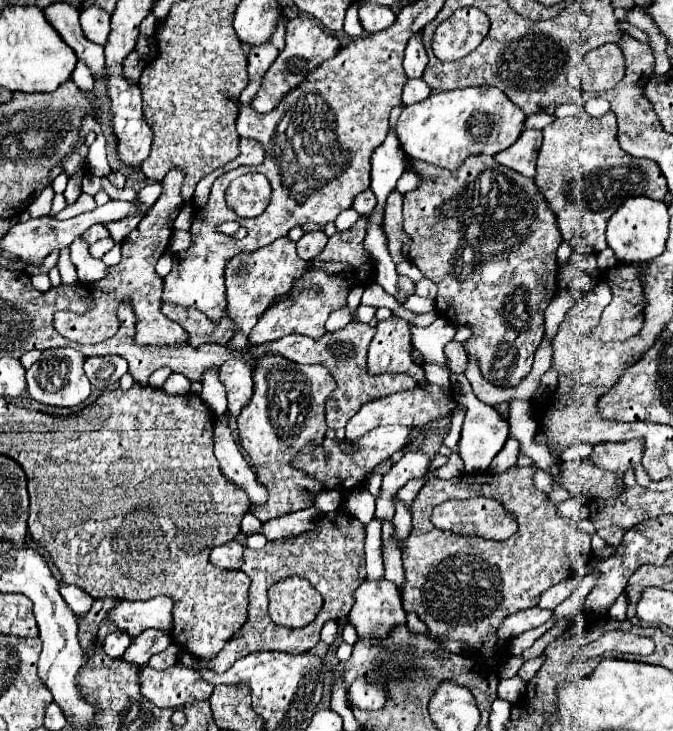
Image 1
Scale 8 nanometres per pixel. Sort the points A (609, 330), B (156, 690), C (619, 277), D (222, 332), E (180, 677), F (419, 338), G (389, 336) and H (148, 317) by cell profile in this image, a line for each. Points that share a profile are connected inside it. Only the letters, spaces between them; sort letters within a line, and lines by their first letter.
A C
B E
D
F
G
H

